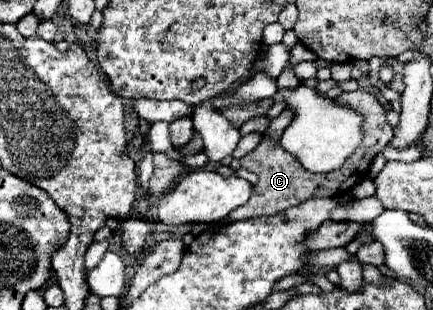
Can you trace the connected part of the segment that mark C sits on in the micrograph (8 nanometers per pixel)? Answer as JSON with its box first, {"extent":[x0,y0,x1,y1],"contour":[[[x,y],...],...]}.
{"extent":[227,91,393,221],"contour":[[[353,91],[353,93],[343,93],[339,97],[339,101],[351,105],[355,111],[363,113],[365,115],[365,139],[363,143],[355,149],[355,153],[345,161],[345,165],[337,171],[331,171],[331,173],[311,173],[307,169],[303,169],[303,165],[299,165],[299,161],[295,159],[295,155],[287,153],[281,145],[279,145],[279,137],[283,133],[283,129],[289,125],[293,113],[289,111],[283,111],[277,119],[273,119],[267,127],[267,131],[263,133],[261,137],[261,143],[249,151],[245,157],[241,157],[241,167],[245,167],[247,171],[253,171],[257,173],[259,181],[257,185],[253,187],[253,195],[251,199],[247,201],[247,205],[241,205],[239,209],[235,209],[227,219],[229,221],[237,221],[237,219],[251,219],[251,217],[265,217],[265,215],[275,215],[275,213],[281,213],[289,207],[295,207],[311,197],[341,197],[345,195],[351,187],[355,187],[359,181],[363,181],[367,175],[369,175],[369,167],[371,167],[371,161],[377,153],[383,151],[383,147],[391,141],[393,137],[393,127],[387,123],[387,111],[383,107],[383,103],[371,95],[371,93],[365,93],[365,91]]]}

